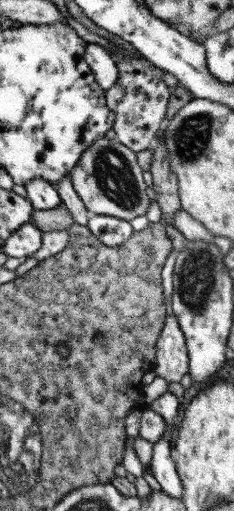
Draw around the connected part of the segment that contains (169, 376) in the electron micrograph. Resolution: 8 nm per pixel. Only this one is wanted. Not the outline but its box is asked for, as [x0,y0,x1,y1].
[153,315,189,383]

